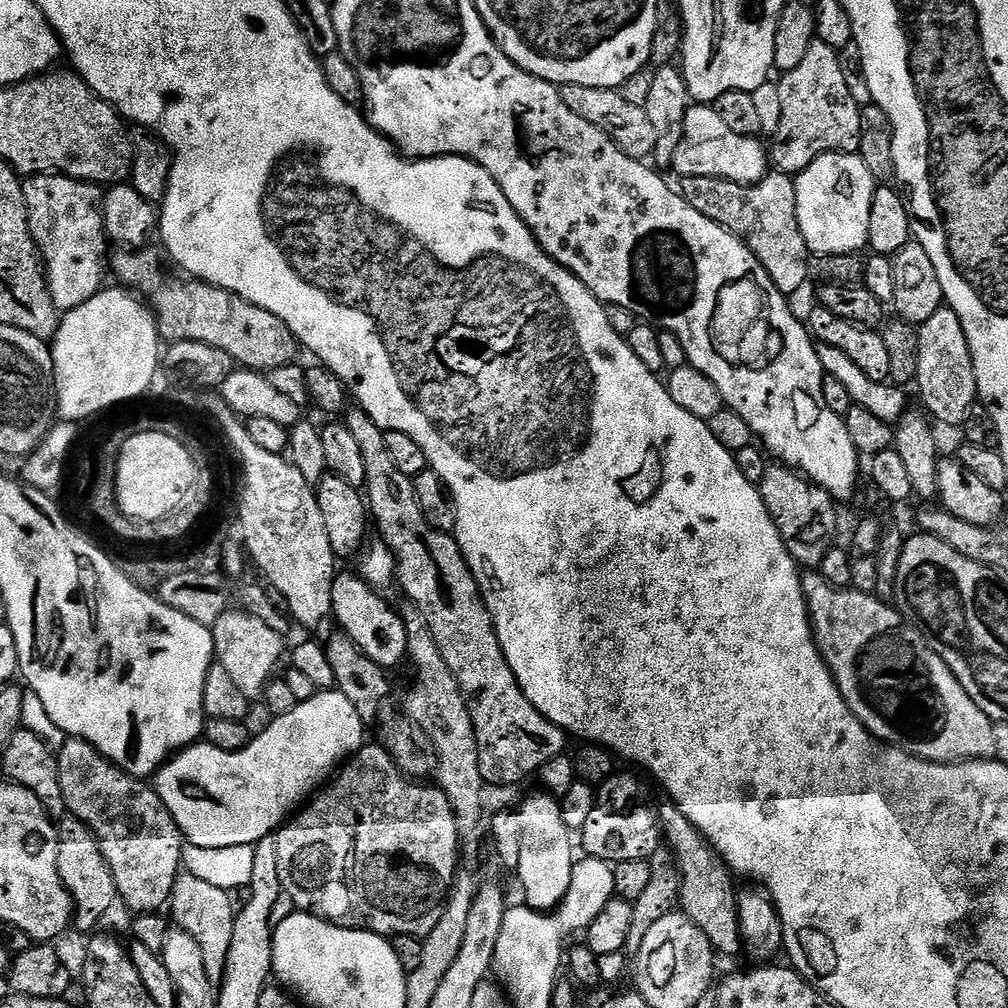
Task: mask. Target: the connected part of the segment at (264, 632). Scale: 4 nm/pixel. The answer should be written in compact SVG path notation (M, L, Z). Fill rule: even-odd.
M229 610L223 612L218 622L212 625L212 641L216 647L215 663L230 674L230 678L238 685L238 690L250 702L256 702L263 697L264 688L273 679L276 663L285 659L284 639L281 633L270 630L266 622L258 622L250 613L243 610ZM236 611L236 612L235 612Z

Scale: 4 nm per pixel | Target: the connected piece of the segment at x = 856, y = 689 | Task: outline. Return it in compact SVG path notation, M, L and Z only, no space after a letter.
M809 571L803 577L802 583L808 607L808 619L812 621L812 637L816 639L816 648L820 652L820 657L826 662L846 706L859 718L862 726L870 735L875 736L877 740L883 740L885 744L892 744L895 748L901 748L912 756L929 760L935 764L960 764L963 760L990 760L995 757L996 743L994 742L993 720L985 712L978 710L974 698L970 698L970 694L966 694L966 690L962 690L962 682L958 682L958 678L954 678L950 666L946 666L946 662L942 662L942 658L938 658L936 651L928 645L927 640L924 639L915 624L905 619L891 603L888 605L888 602L885 602L881 597L871 592L857 592L853 587L839 588L834 586L830 582L826 582L826 578L821 576L819 571Z

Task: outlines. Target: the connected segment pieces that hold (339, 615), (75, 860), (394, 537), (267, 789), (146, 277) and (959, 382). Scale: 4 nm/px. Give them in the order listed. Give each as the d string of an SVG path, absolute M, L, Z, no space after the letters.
M337 571L332 587L332 615L339 631L351 638L354 646L370 658L378 667L393 670L405 663L408 655L408 635L404 625L403 615L396 612L383 600L377 589L369 586L355 571Z
M71 814L65 815L64 819L56 824L56 836L60 839L58 842L58 874L74 897L75 919L78 924L80 920L82 927L92 928L95 926L96 920L100 920L104 916L103 910L96 904L104 904L107 900L115 901L117 899L116 883L108 873L108 866L100 853L100 843L96 841L96 835L78 817Z
M359 406L353 407L347 416L348 429L358 441L366 466L364 488L371 523L375 531L376 528L380 531L379 539L382 543L395 554L399 587L404 587L407 599L422 614L422 618L428 620L430 634L434 634L434 642L438 642L438 650L442 650L442 658L446 658L446 666L450 666L450 674L454 674L460 692L464 695L470 718L474 722L474 734L478 742L478 766L482 770L485 785L520 784L527 776L535 777L540 768L550 762L550 758L565 755L567 748L564 747L567 746L569 737L564 729L544 717L530 702L530 698L526 698L522 686L518 686L518 678L514 678L514 670L510 670L510 662L506 662L506 654L498 642L498 634L494 630L494 622L484 595L480 592L478 582L458 546L455 535L439 532L434 526L430 526L430 522L426 522L422 506L418 506L413 477L402 474L402 470L394 466L390 453L386 450L385 429L376 425Z
M320 690L314 698L299 701L294 710L288 714L273 717L263 731L253 737L247 747L242 751L230 752L210 746L206 742L199 742L176 755L166 763L154 780L156 792L163 800L163 804L170 810L171 816L180 828L181 835L188 844L196 845L204 849L225 849L226 846L255 845L261 838L275 833L330 777L331 774L352 755L355 755L363 747L366 725L364 720L355 710L353 703L339 690Z
M152 246L133 252L117 252L120 253L110 260L111 275L113 272L123 287L135 290L147 301L156 317L156 327L165 341L193 340L220 347L230 354L230 358L241 369L251 369L263 374L273 372L278 366L286 366L297 359L296 335L288 329L286 322L282 322L282 318L270 314L270 310L262 310L262 306L254 306L246 298L204 280L181 278L179 275L168 276L161 253L156 253Z
M945 306L939 308L925 324L919 325L918 331L918 374L914 384L920 387L923 411L937 425L949 424L959 429L978 402L974 362L970 358L970 346L966 342L962 322L952 308Z

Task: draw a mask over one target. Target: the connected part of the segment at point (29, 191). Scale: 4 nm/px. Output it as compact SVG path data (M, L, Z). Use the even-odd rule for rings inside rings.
M50 172L27 177L23 186L30 234L44 262L50 298L54 298L57 312L69 312L90 302L106 284L104 192L101 185Z

